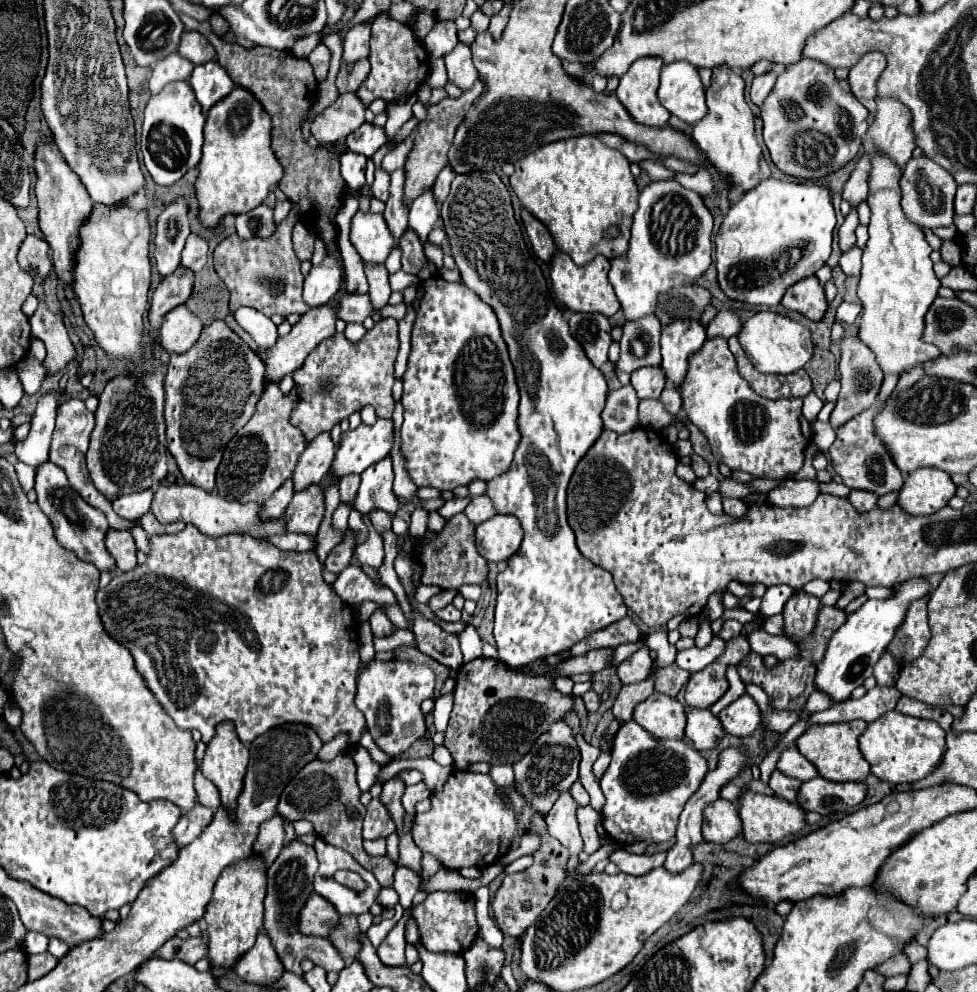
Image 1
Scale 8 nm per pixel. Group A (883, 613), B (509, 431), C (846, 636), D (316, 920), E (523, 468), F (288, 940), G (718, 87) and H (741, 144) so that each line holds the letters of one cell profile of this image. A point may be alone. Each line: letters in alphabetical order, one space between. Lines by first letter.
A C
B
D
E
F
G H

